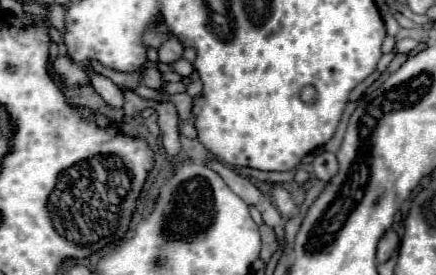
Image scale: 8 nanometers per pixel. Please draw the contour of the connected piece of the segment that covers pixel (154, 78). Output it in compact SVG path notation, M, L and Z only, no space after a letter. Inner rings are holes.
M146 66L146 68L142 70L142 78L144 78L144 84L146 84L148 88L154 88L154 90L158 90L158 88L162 86L160 72L158 72L156 68L152 68L152 66Z

